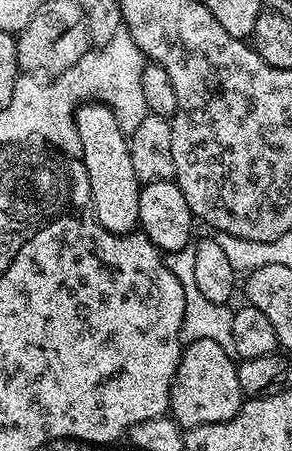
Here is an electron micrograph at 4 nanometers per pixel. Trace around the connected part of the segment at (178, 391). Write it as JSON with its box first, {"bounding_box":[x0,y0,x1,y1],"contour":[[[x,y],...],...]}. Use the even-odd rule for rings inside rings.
{"bounding_box":[168,340,243,428],"contour":[[[195,340],[188,343],[182,349],[169,393],[168,413],[172,419],[182,428],[231,420],[231,416],[239,412],[243,401],[237,367],[234,355],[215,344],[215,340]]]}

